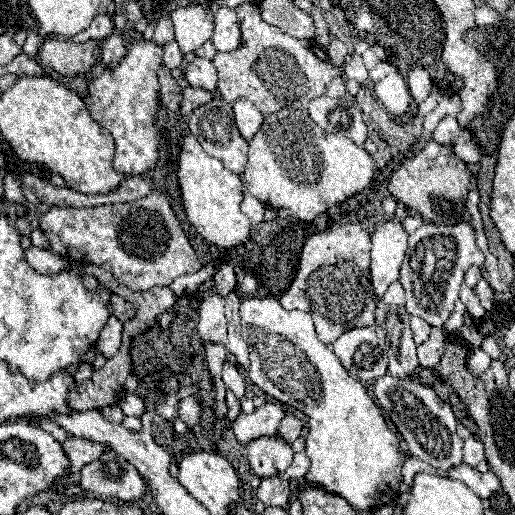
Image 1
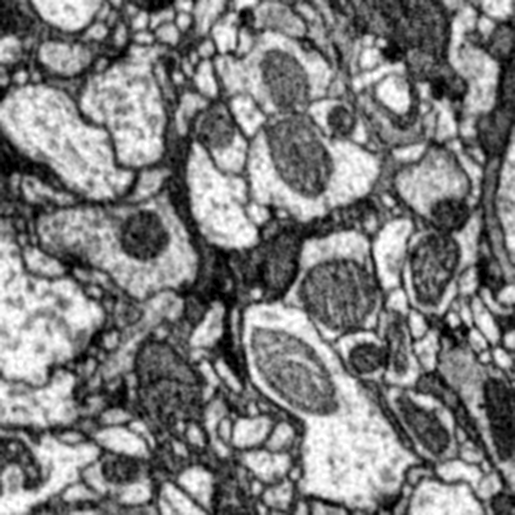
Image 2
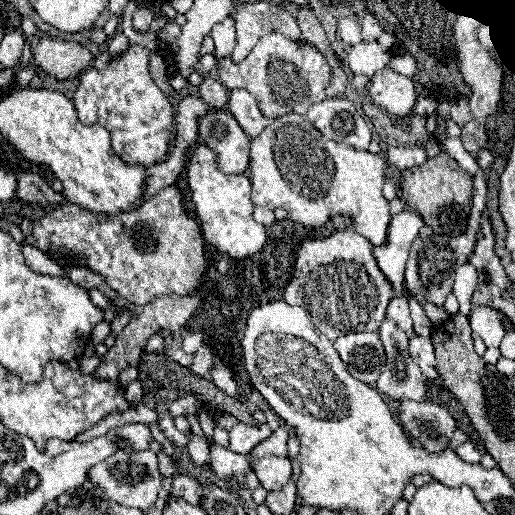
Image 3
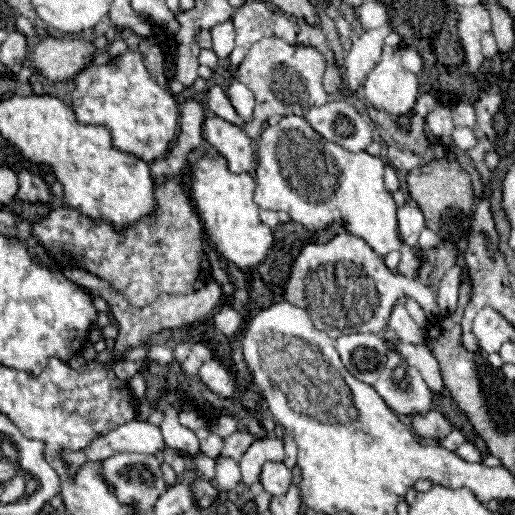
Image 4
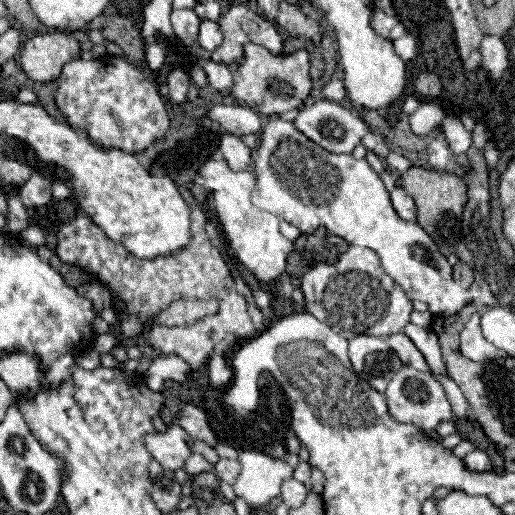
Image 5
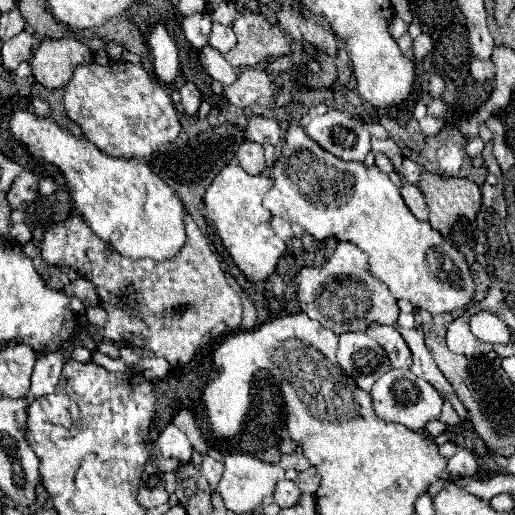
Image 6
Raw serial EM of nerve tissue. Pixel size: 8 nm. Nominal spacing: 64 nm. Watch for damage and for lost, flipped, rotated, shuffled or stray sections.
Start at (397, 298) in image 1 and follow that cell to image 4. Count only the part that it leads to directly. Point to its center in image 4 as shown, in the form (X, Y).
(400, 323)

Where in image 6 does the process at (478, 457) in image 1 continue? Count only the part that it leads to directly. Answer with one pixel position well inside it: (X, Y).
(464, 464)

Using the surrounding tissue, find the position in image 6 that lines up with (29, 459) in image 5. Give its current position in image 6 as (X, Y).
(17, 456)

